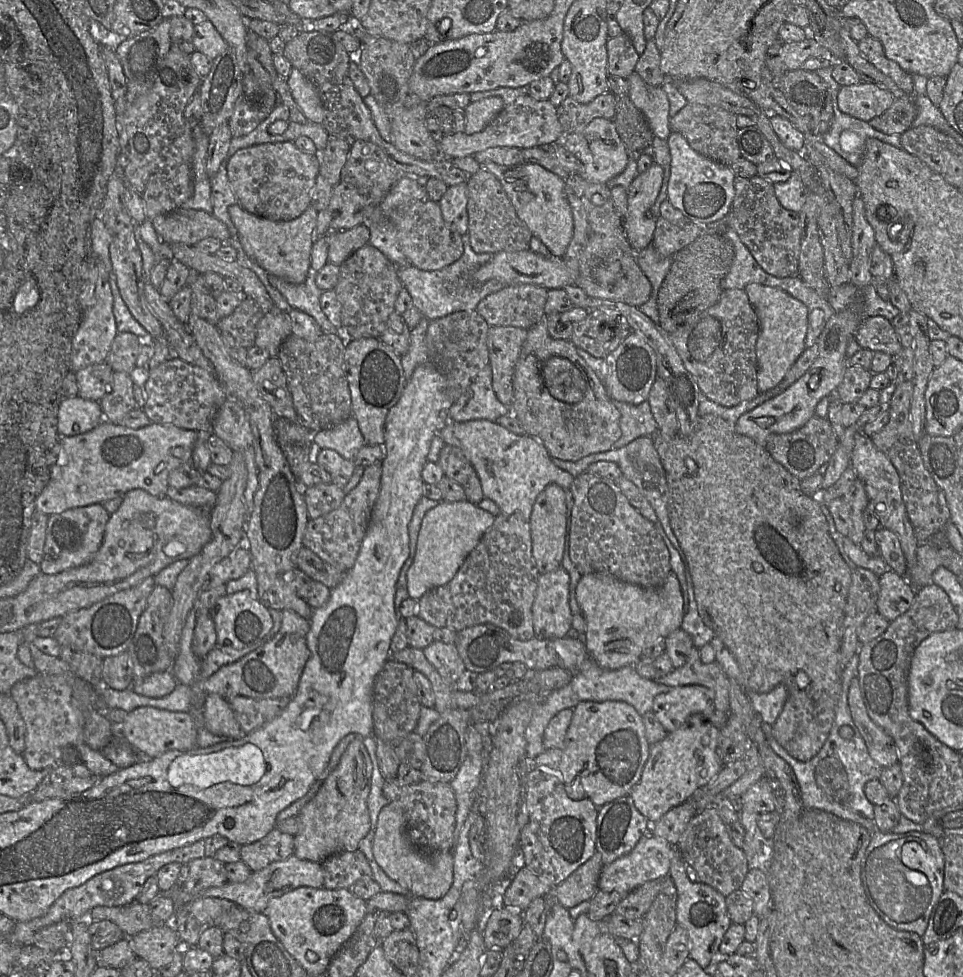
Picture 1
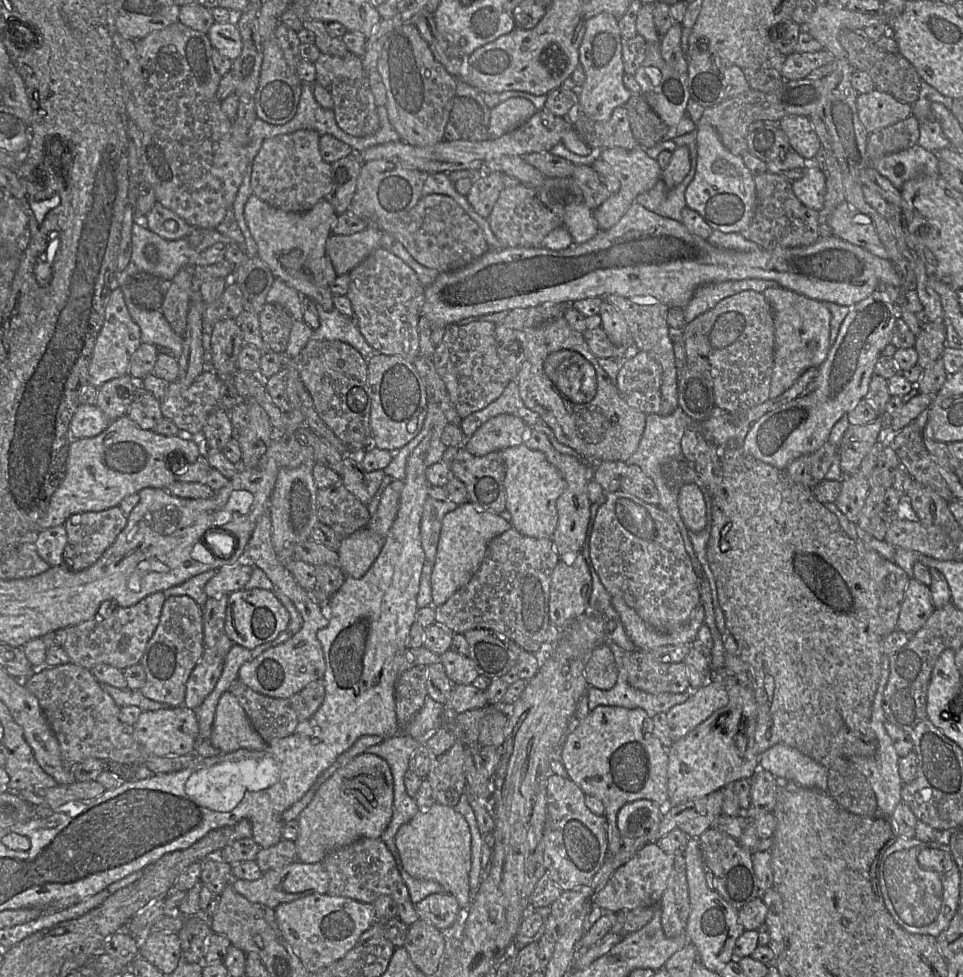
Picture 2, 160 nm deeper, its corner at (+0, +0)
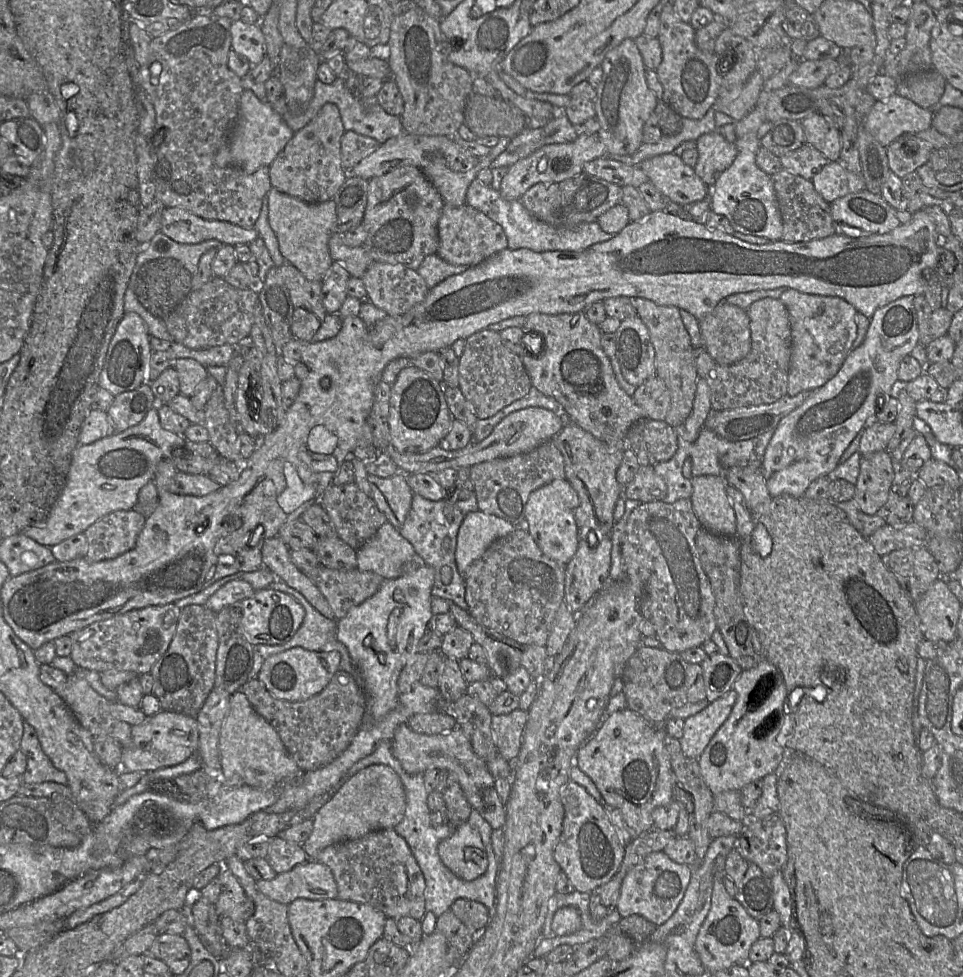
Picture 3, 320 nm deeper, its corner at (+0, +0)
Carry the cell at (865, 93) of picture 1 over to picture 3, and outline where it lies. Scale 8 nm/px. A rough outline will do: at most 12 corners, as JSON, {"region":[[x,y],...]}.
{"region":[[894,94],[877,100],[865,129],[884,147],[932,127],[933,115]]}

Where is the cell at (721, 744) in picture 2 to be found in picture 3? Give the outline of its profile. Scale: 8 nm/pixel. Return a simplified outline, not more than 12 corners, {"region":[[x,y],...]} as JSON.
{"region":[[762,659],[696,760],[714,796],[777,773],[788,690]]}

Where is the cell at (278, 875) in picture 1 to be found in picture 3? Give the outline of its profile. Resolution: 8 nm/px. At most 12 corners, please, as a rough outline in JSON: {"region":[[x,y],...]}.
{"region":[[307,860],[256,888],[282,904],[337,899],[331,869]]}

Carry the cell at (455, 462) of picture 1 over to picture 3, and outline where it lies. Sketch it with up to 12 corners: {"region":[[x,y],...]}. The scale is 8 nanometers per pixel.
{"region":[[552,441],[467,472],[479,510],[514,526],[535,490],[565,480]]}

